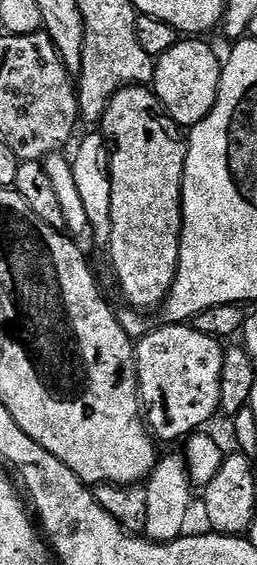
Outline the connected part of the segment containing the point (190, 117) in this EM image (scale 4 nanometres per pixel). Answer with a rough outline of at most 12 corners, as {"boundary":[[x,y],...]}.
{"boundary":[[182,38],[154,65],[152,90],[189,130],[212,110],[220,56]]}

